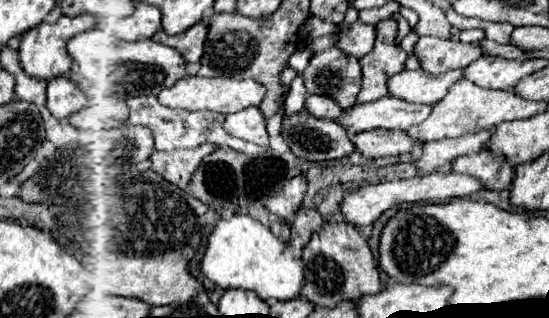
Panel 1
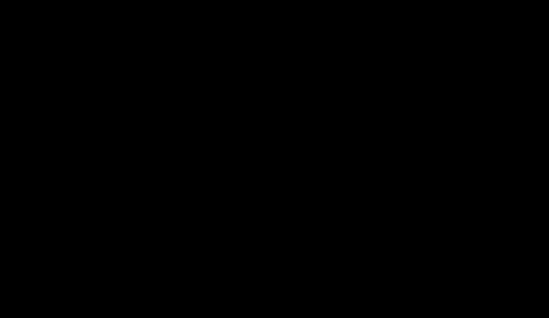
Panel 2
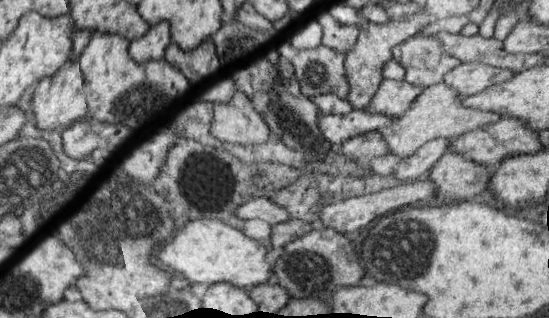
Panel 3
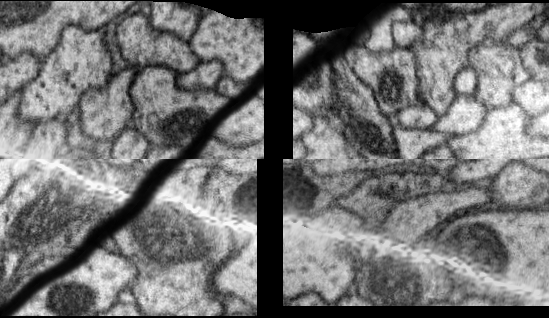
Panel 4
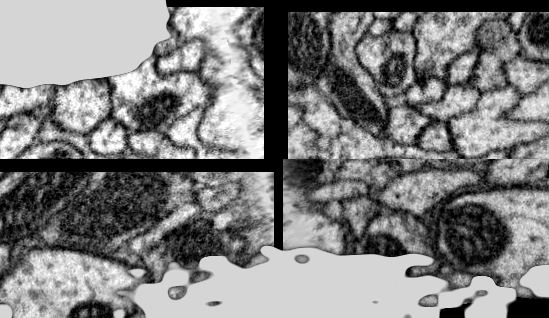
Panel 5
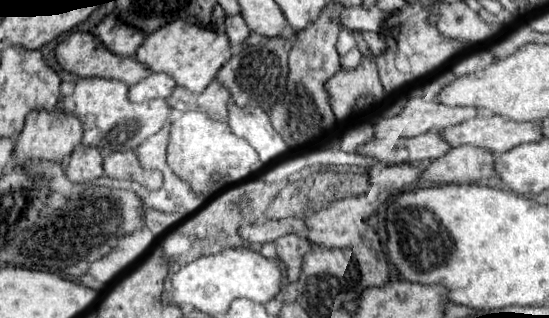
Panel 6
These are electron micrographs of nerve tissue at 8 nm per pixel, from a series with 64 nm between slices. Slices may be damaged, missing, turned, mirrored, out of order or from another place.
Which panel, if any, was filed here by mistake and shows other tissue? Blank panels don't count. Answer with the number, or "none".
none

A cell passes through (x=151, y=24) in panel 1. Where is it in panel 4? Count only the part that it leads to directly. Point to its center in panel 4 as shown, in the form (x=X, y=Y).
(x=207, y=76)

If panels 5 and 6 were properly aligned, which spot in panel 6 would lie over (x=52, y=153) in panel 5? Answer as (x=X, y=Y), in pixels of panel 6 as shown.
(x=32, y=172)

